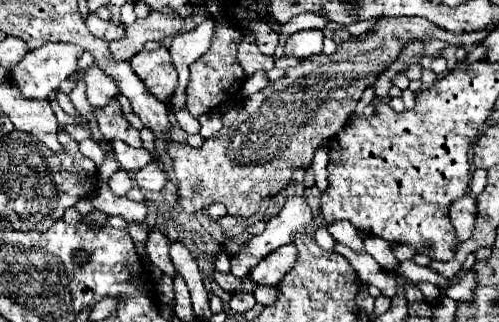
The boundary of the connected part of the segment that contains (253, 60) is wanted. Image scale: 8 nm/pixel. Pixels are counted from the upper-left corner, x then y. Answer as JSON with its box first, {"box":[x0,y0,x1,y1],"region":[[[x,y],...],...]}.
{"box":[237,33,275,75],"region":[[[243,33],[243,41],[239,43],[239,55],[237,55],[239,63],[243,65],[245,73],[251,75],[255,71],[271,71],[275,67],[273,57],[269,55],[261,55],[261,51],[255,45],[255,39],[251,33]]]}

